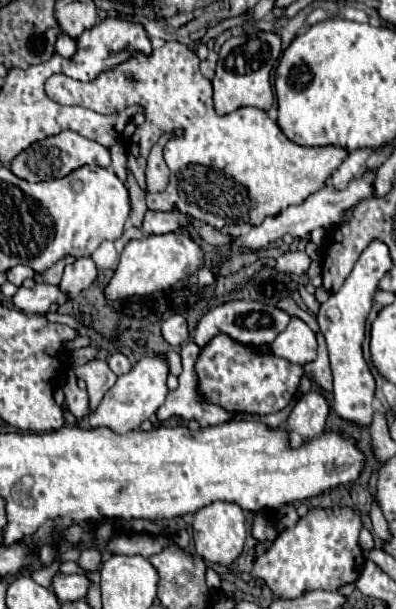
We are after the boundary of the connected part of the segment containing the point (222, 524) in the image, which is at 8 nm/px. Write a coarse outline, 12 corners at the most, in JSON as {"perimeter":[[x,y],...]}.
{"perimeter":[[237,503],[195,513],[193,541],[207,563],[231,565],[247,537]]}

